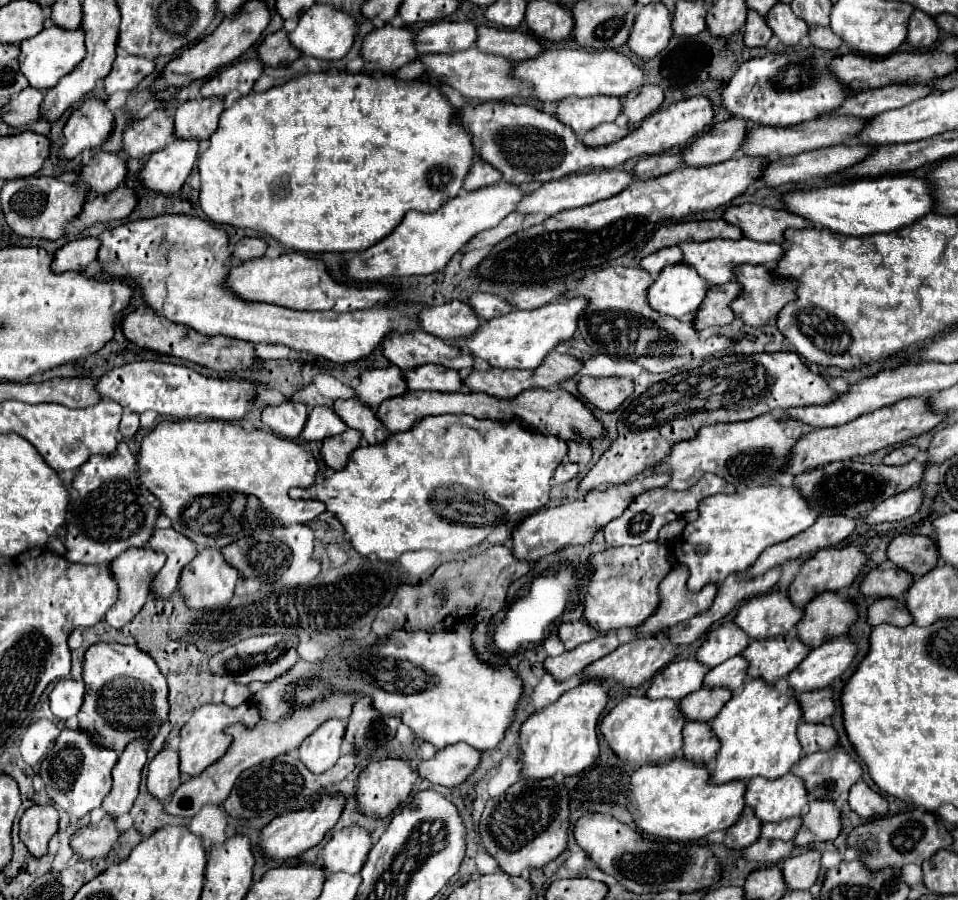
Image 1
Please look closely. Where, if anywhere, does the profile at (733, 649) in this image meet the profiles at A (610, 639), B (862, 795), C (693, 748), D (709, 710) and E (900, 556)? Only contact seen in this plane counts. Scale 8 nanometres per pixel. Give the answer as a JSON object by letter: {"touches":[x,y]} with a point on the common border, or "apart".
{"A":"apart","B":"apart","C":"apart","D":"apart","E":"apart"}

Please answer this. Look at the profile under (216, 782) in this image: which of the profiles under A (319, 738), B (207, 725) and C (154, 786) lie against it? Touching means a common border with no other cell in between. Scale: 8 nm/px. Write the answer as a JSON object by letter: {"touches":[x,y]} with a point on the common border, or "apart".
{"A":{"touches":[316,728]},"B":{"touches":[227,748]},"C":{"touches":[173,792]}}

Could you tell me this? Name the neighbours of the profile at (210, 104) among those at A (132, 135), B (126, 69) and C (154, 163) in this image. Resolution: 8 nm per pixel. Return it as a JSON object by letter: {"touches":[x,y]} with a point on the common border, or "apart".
{"A":{"touches":[173,125]},"B":"apart","C":{"touches":[187,139]}}

